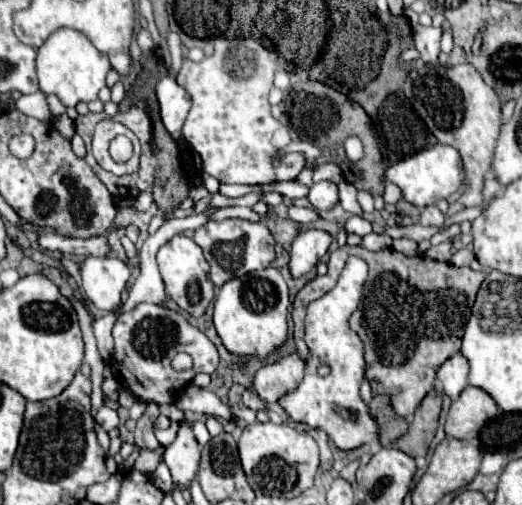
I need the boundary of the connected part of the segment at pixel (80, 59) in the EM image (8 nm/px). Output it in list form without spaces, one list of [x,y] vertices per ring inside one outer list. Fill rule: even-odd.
[[[60,29],[48,37],[48,41],[38,49],[38,79],[40,91],[44,95],[56,95],[66,107],[76,107],[80,101],[90,103],[98,99],[102,87],[106,87],[106,73],[110,71],[110,61],[102,55],[80,31]]]

